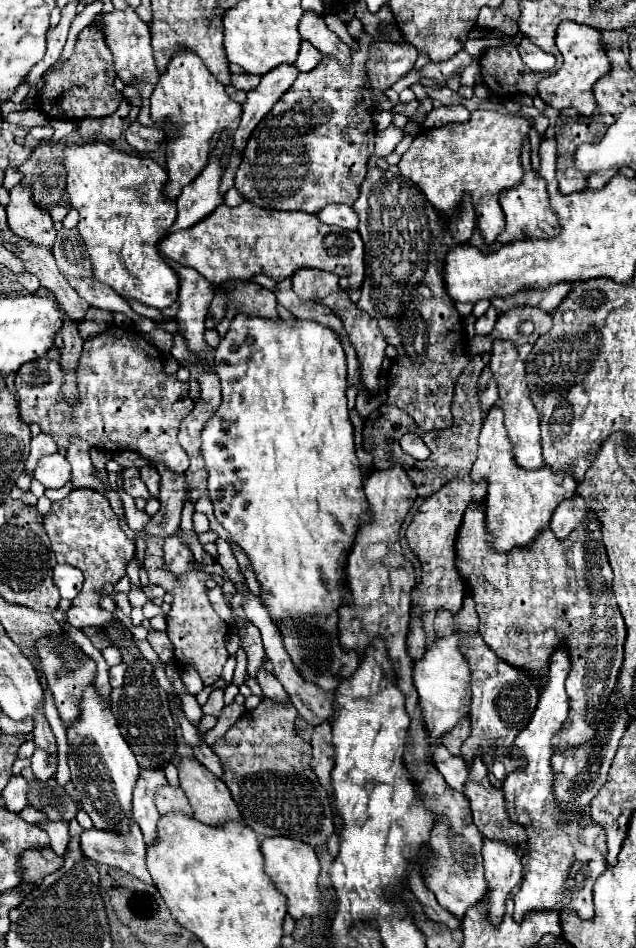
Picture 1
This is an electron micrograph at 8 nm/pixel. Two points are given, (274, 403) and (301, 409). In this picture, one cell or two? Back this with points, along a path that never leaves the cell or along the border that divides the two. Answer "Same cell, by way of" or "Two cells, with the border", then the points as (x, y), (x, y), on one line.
Same cell, by way of (281, 414)

